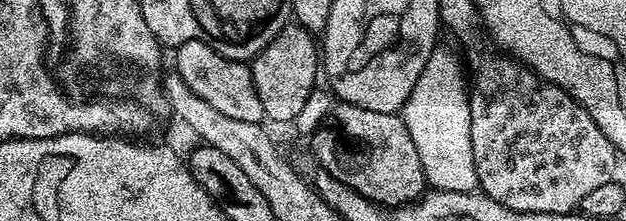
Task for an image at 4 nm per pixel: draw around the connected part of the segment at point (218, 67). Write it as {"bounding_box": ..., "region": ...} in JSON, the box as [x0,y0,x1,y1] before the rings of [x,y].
{"bounding_box":[174,40,264,123],"region":[[[189,40],[181,44],[174,54],[174,69],[183,77],[185,84],[189,84],[189,88],[197,92],[201,100],[217,108],[221,116],[233,116],[233,120],[249,120],[257,123],[264,121],[261,96],[257,96],[257,88],[253,84],[251,67],[248,63],[221,56],[221,52],[209,48],[209,44],[201,40]]]}

